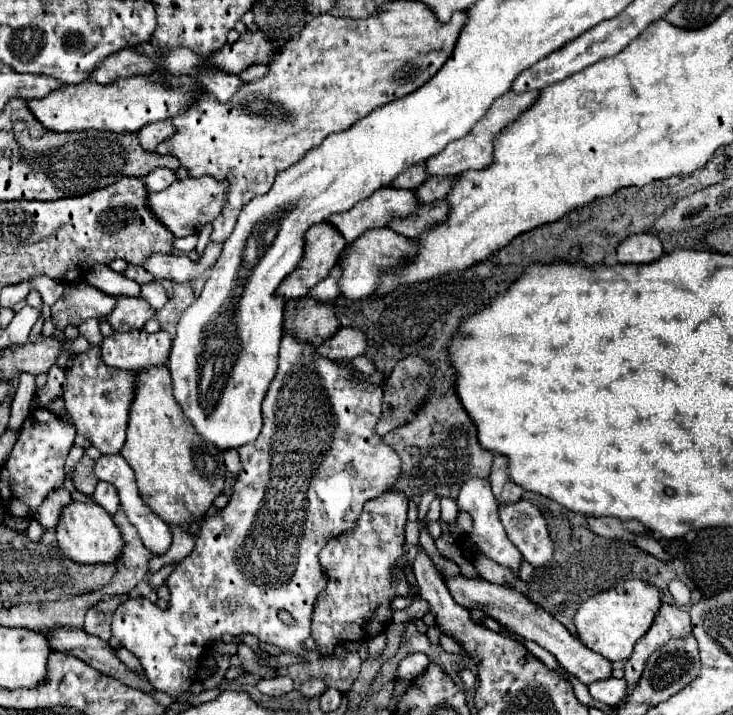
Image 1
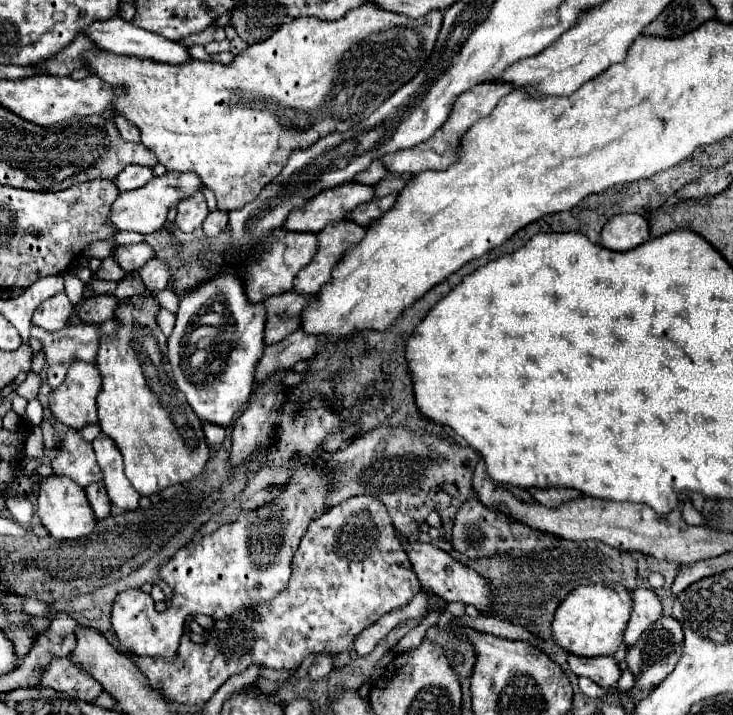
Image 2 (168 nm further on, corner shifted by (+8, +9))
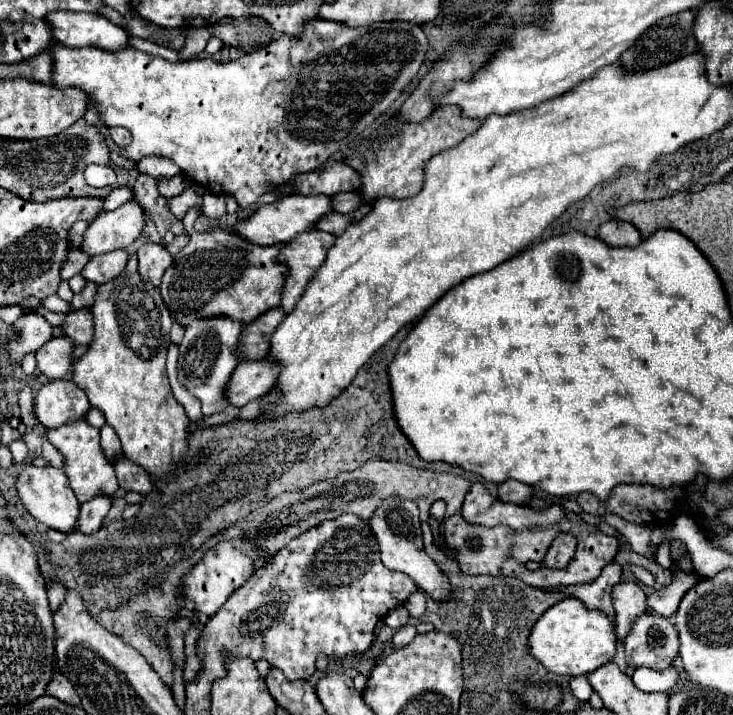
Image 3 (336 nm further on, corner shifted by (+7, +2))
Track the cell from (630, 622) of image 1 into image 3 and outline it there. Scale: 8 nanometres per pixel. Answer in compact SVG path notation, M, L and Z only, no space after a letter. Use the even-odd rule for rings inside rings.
M565 598L563 602L551 606L547 614L537 622L529 636L531 654L555 674L589 674L615 658L617 652L617 634L615 622L603 610L589 610L579 598Z

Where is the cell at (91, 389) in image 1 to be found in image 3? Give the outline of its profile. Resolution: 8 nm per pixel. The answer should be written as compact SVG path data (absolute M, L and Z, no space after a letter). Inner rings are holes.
M53 380L53 382L47 382L37 398L35 398L35 406L33 406L33 412L35 412L35 418L39 418L39 422L47 428L57 428L57 426L63 426L67 422L75 422L75 420L81 420L87 416L87 412L91 410L91 402L87 400L87 392L83 388L79 388L73 380Z

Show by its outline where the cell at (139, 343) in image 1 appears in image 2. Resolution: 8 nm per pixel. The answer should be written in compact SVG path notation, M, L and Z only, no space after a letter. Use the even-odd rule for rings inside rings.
M76 323L54 333L32 327L32 337L44 345L44 355L48 365L46 383L50 385L50 389L62 383L74 359L92 363L96 359L98 341L100 341L98 325L86 325L86 323Z

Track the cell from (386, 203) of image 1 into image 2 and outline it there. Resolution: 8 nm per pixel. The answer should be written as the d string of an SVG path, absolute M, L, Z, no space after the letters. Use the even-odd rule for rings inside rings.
M346 183L346 187L334 187L318 193L318 199L310 199L306 207L296 207L282 225L288 231L318 233L328 223L342 221L356 205L374 199L374 187L360 183Z

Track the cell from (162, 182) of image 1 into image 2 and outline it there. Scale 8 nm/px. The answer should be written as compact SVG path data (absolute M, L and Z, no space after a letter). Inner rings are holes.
M130 165L126 167L118 177L116 177L116 187L120 193L138 189L146 185L152 179L152 169L150 167L140 167L140 165Z

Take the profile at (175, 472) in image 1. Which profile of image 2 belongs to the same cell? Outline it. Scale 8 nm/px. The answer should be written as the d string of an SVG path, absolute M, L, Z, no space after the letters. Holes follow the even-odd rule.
M148 291L134 293L132 297L126 297L124 301L120 301L114 319L122 323L122 329L102 337L102 343L98 345L98 355L94 361L102 375L102 389L98 393L100 429L102 433L110 435L116 441L124 457L126 477L130 479L134 489L146 497L152 493L158 493L166 485L176 485L176 483L194 479L196 475L202 473L210 457L202 423L194 415L192 407L186 403L186 397L182 395L182 391L178 391L174 383L172 367L166 359L166 351L168 351L166 337L156 323L158 311L160 311L160 303Z

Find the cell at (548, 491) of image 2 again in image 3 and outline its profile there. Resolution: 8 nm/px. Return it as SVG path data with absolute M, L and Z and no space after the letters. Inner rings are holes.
M511 480L511 482L505 482L499 486L499 500L503 500L503 502L513 502L513 504L525 506L531 498L533 498L533 488L527 484Z

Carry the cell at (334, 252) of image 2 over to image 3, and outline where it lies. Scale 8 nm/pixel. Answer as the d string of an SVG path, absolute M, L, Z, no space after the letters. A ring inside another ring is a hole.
M311 230L307 234L301 234L299 238L293 238L293 242L287 244L283 254L279 256L279 260L289 266L289 276L285 280L281 298L283 310L291 312L301 300L307 284L315 276L315 270L323 266L327 252L335 244L335 240L335 234Z

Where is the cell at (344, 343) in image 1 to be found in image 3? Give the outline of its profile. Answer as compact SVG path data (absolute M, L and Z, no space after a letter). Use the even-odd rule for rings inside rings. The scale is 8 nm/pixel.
M245 360L241 366L235 368L235 374L231 378L231 386L227 388L227 398L231 398L233 406L245 406L247 402L267 394L277 378L279 378L281 366L279 362L267 362L265 360Z

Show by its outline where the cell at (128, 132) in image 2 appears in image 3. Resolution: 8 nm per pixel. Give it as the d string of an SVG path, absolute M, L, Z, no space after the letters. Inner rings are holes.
M111 128L109 136L119 148L125 148L125 146L131 144L131 132L127 128Z

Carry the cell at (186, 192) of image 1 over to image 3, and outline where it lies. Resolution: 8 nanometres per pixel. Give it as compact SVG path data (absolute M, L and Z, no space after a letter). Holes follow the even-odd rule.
M137 200L125 202L113 212L103 212L89 224L81 248L91 256L99 256L117 248L127 248L143 236L145 222L145 208Z

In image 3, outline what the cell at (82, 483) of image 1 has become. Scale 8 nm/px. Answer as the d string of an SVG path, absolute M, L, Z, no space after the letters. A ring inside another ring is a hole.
M85 420L83 422L69 422L67 426L59 426L51 432L49 442L63 454L65 464L63 472L69 478L71 488L75 490L79 502L87 502L95 496L113 496L117 490L117 478L115 478L115 468L107 458L103 458L101 446L99 446L99 430L89 426Z

